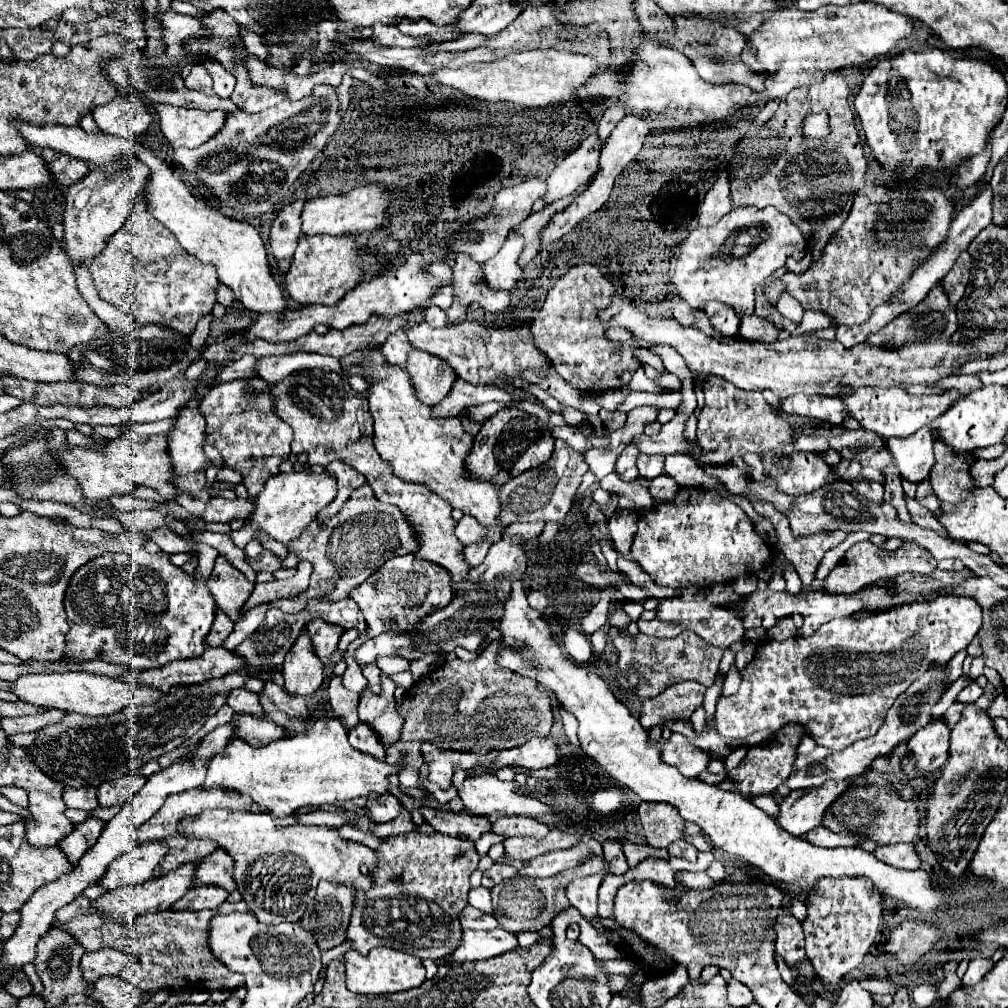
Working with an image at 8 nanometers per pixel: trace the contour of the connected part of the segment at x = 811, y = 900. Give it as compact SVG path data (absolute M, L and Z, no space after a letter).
M823 878L807 896L807 916L803 920L805 954L825 986L837 986L853 972L875 944L883 920L883 896L867 878Z

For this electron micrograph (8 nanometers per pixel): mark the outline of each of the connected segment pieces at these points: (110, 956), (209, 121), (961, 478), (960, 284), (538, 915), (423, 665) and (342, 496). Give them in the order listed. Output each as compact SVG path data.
M99 950L85 954L81 958L81 972L87 982L95 982L101 976L119 976L119 972L127 966L129 958L119 954L117 950Z
M159 104L157 108L159 128L163 138L173 146L195 148L207 140L223 126L225 112L203 112L203 110L185 110L177 106Z
M935 442L935 466L931 468L929 482L941 502L959 502L969 498L973 490L973 478L969 476L969 466L973 464L967 456L955 456L951 450Z
M963 252L959 256L959 262L955 262L953 270L949 270L949 274L943 278L943 286L949 294L949 302L957 304L965 292L965 286L969 282L969 272L971 272L971 256L967 252Z
M561 872L561 874L557 874L553 878L545 878L545 880L523 878L523 876L503 880L495 888L491 888L493 916L497 918L499 928L503 928L511 934L519 934L519 932L525 932L525 930L535 930L537 932L543 926L549 926L553 916L569 906L567 898L565 898L565 886L569 882L571 880L567 878L567 872Z
M427 653L423 658L419 658L419 660L413 660L411 662L411 674L413 674L413 680L415 682L419 682L425 674L427 674L427 670L431 670L431 664L432 662L439 662L443 663L443 660L441 658L438 658L435 653Z
M331 462L325 470L337 480L337 494L335 494L333 502L317 514L317 520L325 520L325 518L335 516L341 510L343 502L351 496L351 492L357 490L361 484L365 484L363 474L359 474L357 470L353 470L345 462Z

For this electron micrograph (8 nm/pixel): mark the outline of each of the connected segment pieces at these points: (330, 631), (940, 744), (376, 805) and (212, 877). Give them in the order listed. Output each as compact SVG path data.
M321 620L309 622L305 630L307 630L307 636L311 638L315 656L321 658L321 660L329 658L337 650L337 642L339 642L339 638L343 634L343 628L341 626L323 624Z
M943 720L929 722L907 742L907 754L901 760L903 770L909 778L913 776L935 776L949 754L949 728Z
M381 794L373 800L367 800L367 816L371 818L371 822L383 824L383 822L391 822L393 818L399 816L401 812L401 804L393 794Z
M215 850L207 858L203 858L203 862L199 862L191 886L219 886L227 892L233 892L235 882L231 878L231 870L231 856L225 850Z

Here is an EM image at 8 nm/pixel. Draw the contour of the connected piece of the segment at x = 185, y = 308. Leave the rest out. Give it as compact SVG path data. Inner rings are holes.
M137 198L125 226L109 238L105 250L99 254L99 258L91 260L87 268L95 280L99 296L113 304L117 310L135 316L137 324L165 324L181 334L191 334L197 320L203 314L209 314L215 306L215 292L219 286L215 266L207 266L187 253L171 230L167 230L157 218L147 212L143 198Z

